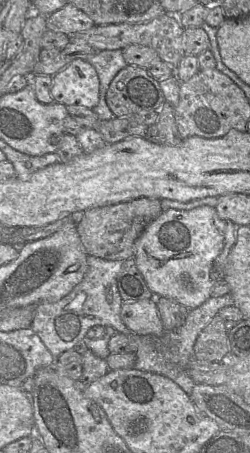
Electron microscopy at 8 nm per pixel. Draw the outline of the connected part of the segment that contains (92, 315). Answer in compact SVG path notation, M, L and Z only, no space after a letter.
M88 255L86 273L68 295L55 302L36 304L30 328L55 358L72 349L89 349L96 356L107 358L112 353L108 349L110 336L100 339L86 337L89 329L94 326L113 327L119 333L134 334L121 319L123 300L117 287L117 275L122 265L123 261L120 260L106 260Z

